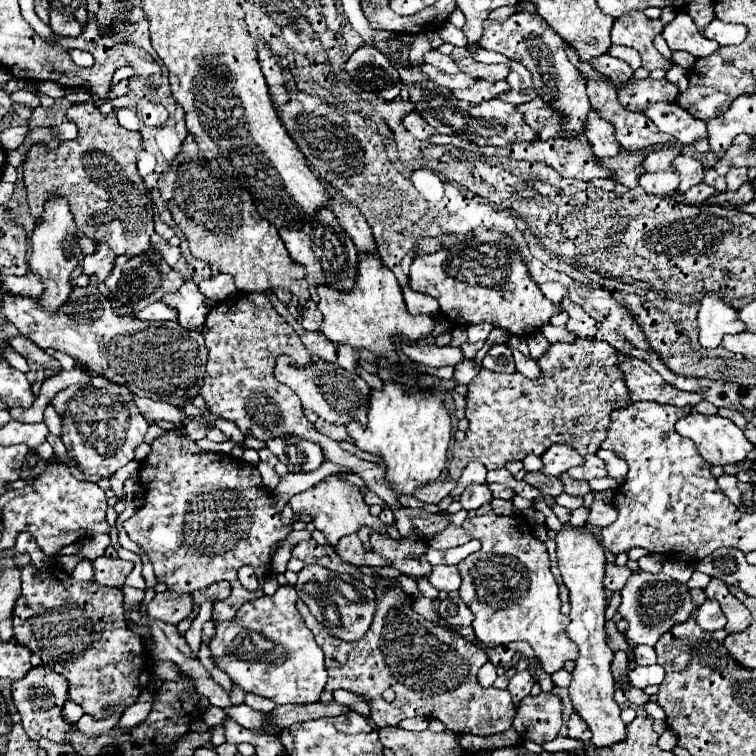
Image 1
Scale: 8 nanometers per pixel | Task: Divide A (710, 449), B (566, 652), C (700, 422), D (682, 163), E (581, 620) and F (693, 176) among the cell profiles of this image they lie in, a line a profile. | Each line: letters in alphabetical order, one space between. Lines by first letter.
A C
B
D F
E

